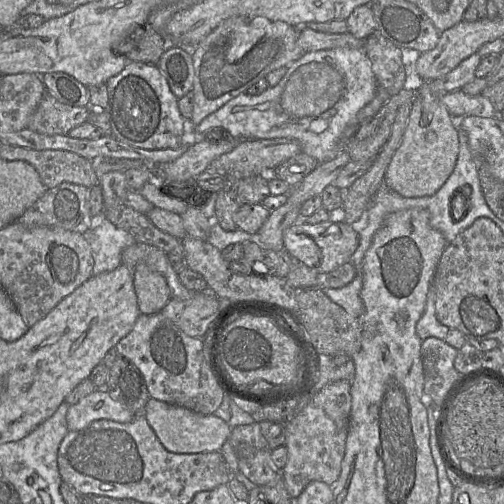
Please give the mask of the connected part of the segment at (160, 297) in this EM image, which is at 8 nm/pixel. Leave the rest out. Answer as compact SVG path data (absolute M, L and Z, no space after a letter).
M138 264L134 269L134 290L143 315L160 312L171 298L166 279L145 264Z

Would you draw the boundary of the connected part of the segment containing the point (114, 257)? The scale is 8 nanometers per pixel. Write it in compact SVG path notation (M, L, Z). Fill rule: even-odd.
M103 212L94 218L96 223L83 236L91 249L94 259L92 275L96 276L118 268L122 264L123 250L135 241L125 230L105 219Z

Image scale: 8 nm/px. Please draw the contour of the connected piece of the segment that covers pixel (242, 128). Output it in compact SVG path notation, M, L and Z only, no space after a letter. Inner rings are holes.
M335 48L304 53L288 66L280 82L259 95L242 93L226 103L219 110L203 119L195 132L202 138L215 128L226 130L234 140L296 140L301 152L316 159L319 164L335 159L341 153L342 136L357 113L374 97L377 82L371 62L364 49Z

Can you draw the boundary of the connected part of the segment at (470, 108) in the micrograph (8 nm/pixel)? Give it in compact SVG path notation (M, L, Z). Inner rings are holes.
M462 89L443 94L440 100L453 118L468 116L497 117L497 111L489 99L481 95L467 95Z

